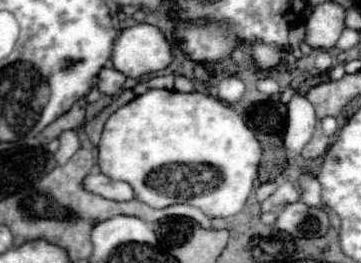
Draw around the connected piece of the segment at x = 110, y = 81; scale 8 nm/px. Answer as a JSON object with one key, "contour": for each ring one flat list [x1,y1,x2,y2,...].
{"contour":[[104,67,98,75,98,89,106,95,114,95,118,89,122,89,124,81,126,81,126,77,120,71,116,71,112,67]]}

